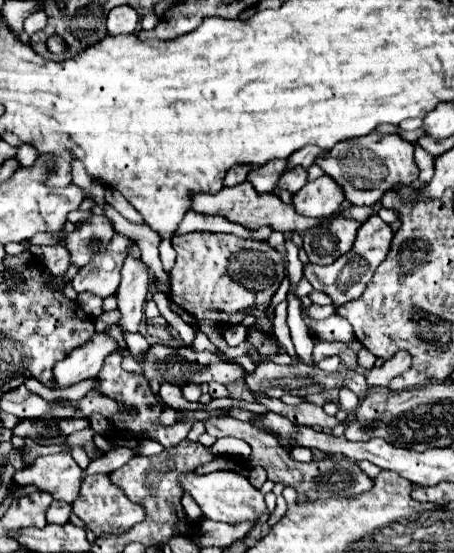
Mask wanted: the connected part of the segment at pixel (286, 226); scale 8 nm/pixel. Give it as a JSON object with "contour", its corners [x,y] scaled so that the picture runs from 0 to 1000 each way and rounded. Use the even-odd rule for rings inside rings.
{"contour":[[[535,327],[518,338],[491,338],[482,349],[465,353],[465,349],[430,349],[430,356],[421,356],[421,382],[443,385],[443,389],[487,389],[513,403],[526,403],[544,414],[570,414],[579,407],[601,410],[606,418],[623,418],[623,421],[645,421],[645,418],[672,418],[685,410],[707,407],[707,396],[676,396],[663,392],[659,385],[650,385],[645,371],[623,367],[606,349],[566,349],[557,342],[557,335],[548,335],[548,327]]]}

